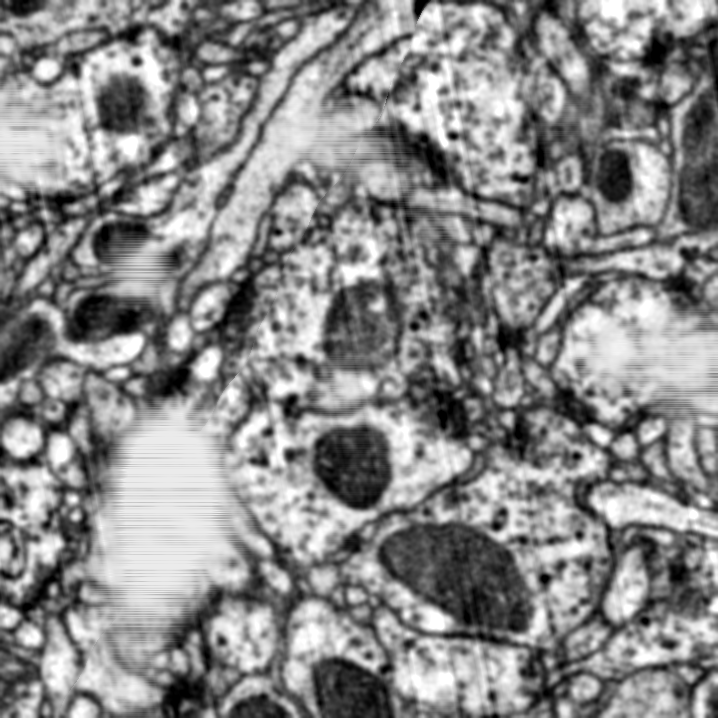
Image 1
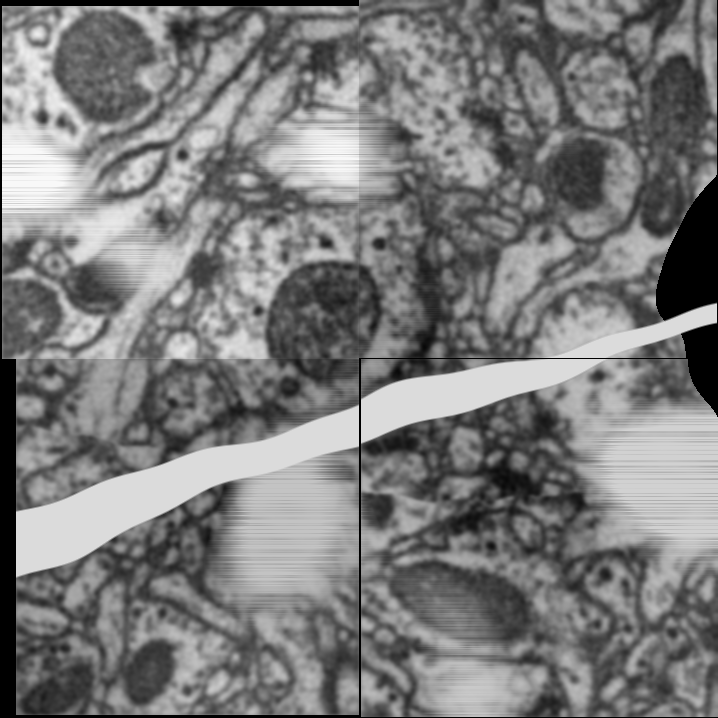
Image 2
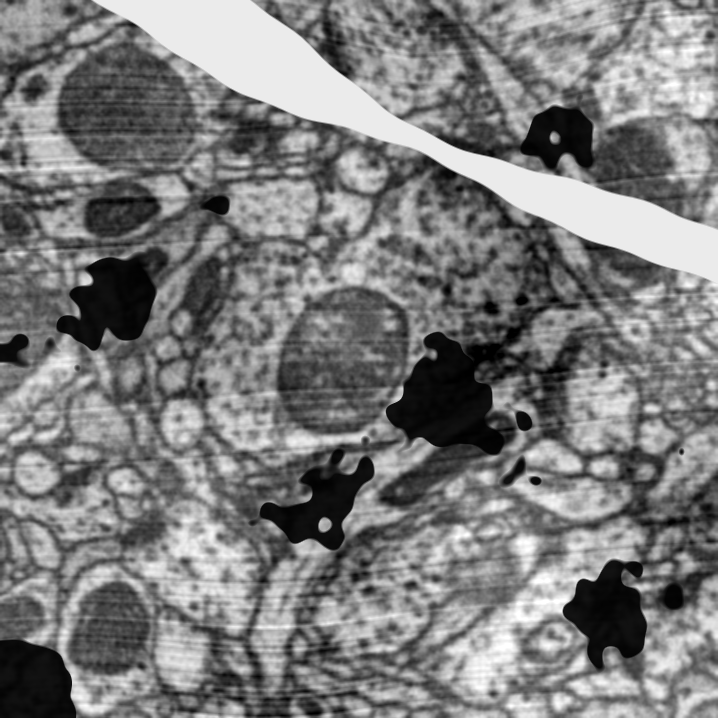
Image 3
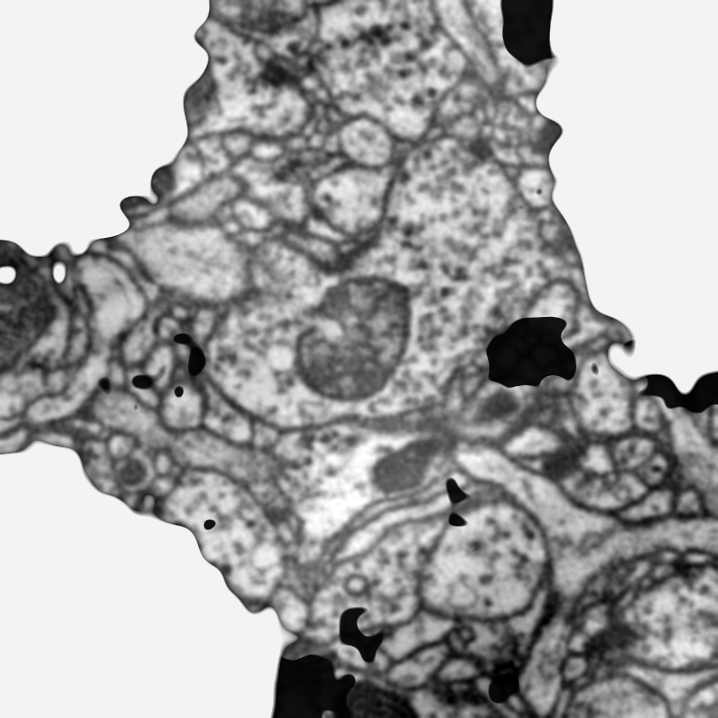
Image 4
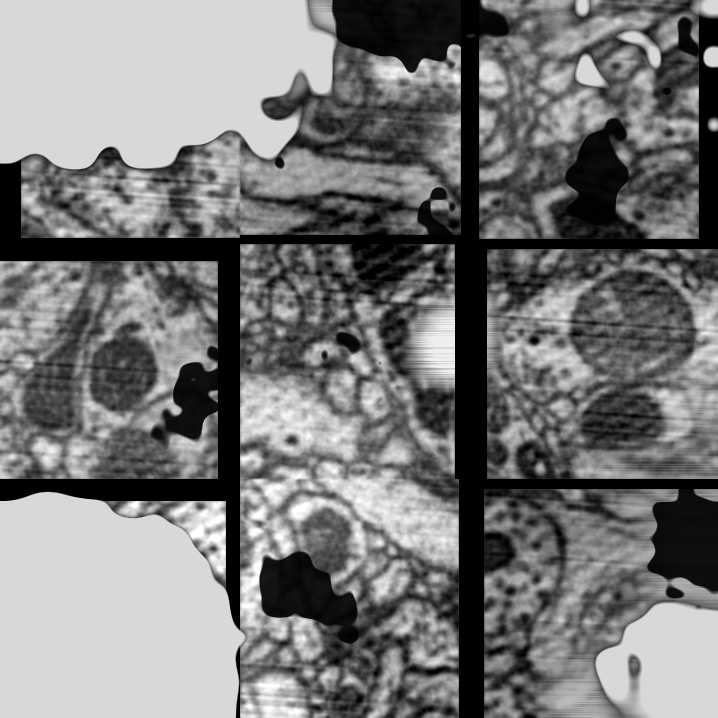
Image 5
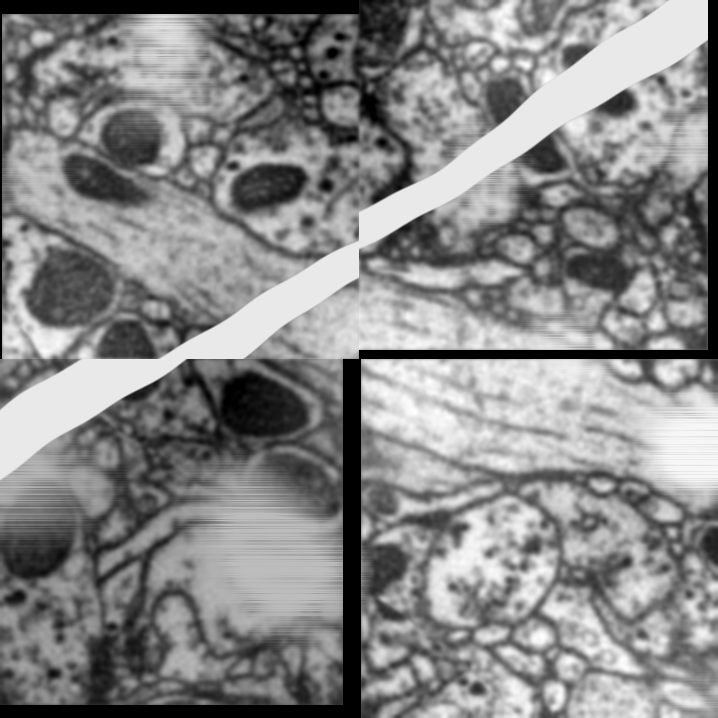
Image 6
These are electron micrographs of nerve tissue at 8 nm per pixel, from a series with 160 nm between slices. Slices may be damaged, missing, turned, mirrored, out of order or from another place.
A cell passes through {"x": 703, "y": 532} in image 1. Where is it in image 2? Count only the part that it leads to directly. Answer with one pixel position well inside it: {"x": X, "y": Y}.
{"x": 613, "y": 529}

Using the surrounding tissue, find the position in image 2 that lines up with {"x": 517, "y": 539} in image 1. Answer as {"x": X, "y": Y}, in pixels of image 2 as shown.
{"x": 535, "y": 572}

